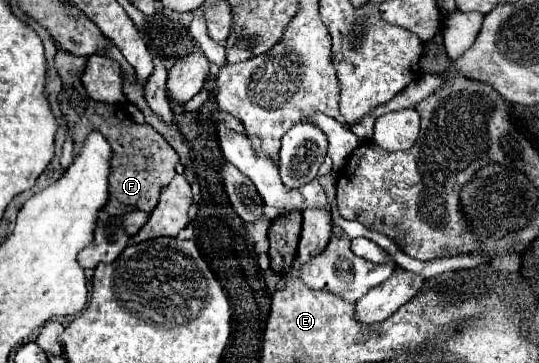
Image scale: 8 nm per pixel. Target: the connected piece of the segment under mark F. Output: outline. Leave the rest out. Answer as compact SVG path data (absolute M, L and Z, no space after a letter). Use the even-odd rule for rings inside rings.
M57 50L55 56L55 68L63 80L63 90L59 92L59 104L61 112L65 114L69 128L73 126L73 140L75 140L75 154L79 152L85 136L91 130L99 130L113 148L113 160L111 160L111 174L109 174L109 202L105 204L103 212L107 216L119 216L127 208L139 208L143 212L151 212L159 200L159 192L163 186L167 186L175 178L175 166L179 164L179 156L175 150L165 142L165 138L155 132L149 124L137 124L133 118L125 112L121 106L95 102L93 98L87 98L81 76L85 72L87 58L65 54L65 50ZM69 90L75 98L69 98Z

